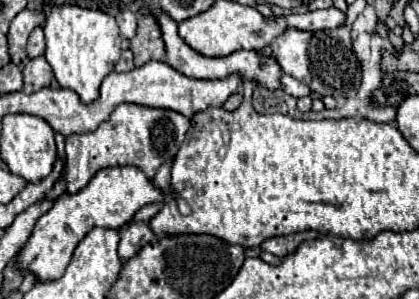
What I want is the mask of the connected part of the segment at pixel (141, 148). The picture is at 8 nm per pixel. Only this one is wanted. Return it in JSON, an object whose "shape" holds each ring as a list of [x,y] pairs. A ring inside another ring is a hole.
{"shape":[[[135,103],[115,107],[111,119],[101,123],[95,131],[65,137],[67,193],[79,193],[99,169],[113,165],[137,165],[149,179],[153,179],[159,165],[177,153],[189,125],[191,121],[187,117],[169,109],[151,109]]]}

